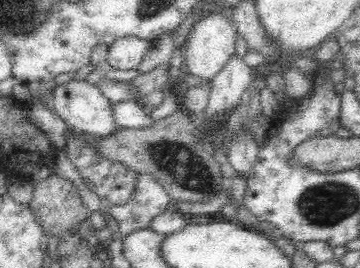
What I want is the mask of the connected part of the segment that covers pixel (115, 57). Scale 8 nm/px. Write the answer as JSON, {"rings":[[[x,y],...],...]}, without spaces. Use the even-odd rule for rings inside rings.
{"rings":[[[138,37],[116,39],[108,45],[106,67],[123,71],[135,70],[150,47],[150,40]]]}

